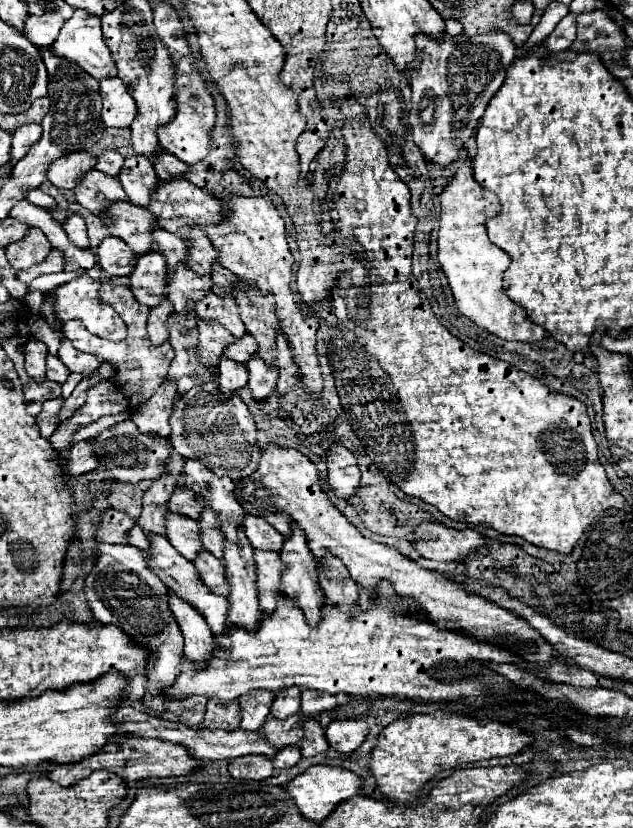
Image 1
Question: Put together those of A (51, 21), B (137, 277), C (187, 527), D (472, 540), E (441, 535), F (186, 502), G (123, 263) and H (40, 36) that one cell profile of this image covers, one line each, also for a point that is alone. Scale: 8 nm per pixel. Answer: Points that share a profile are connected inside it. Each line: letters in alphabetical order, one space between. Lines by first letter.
A H
B
C
D E
F
G

